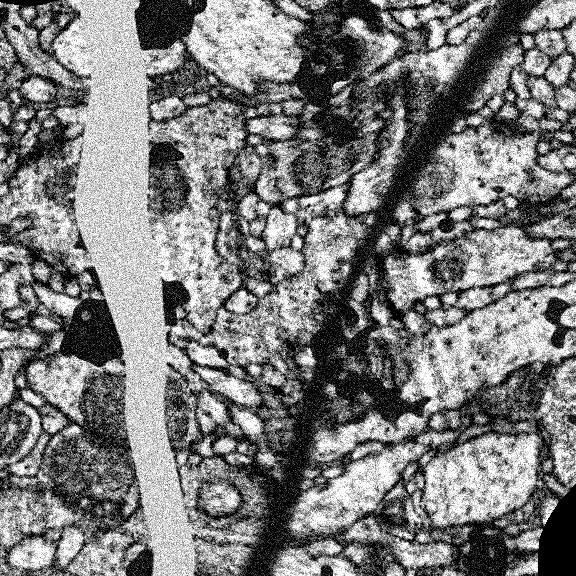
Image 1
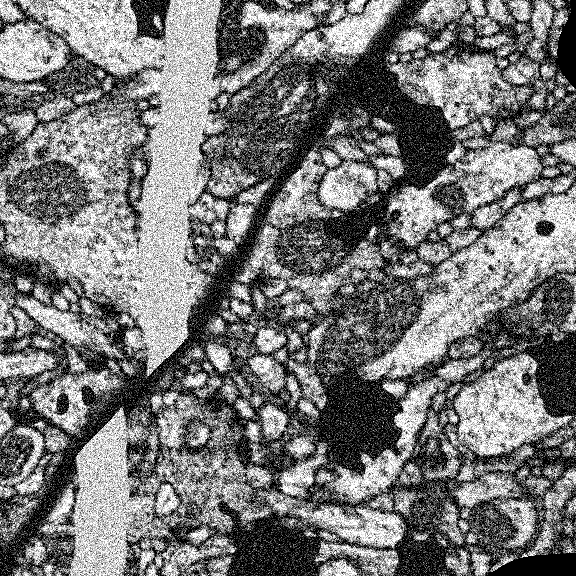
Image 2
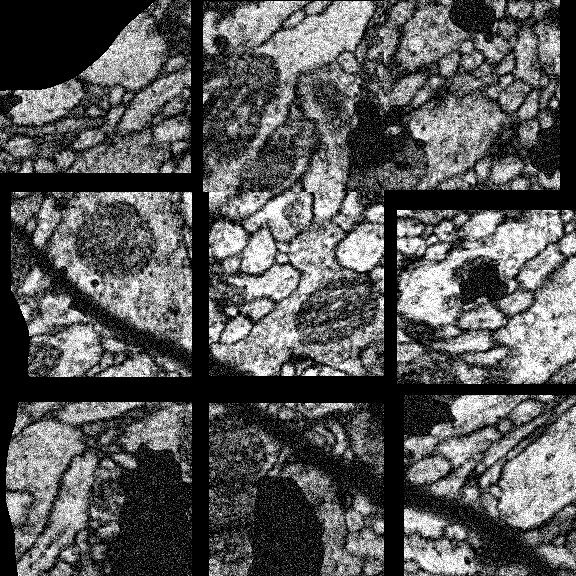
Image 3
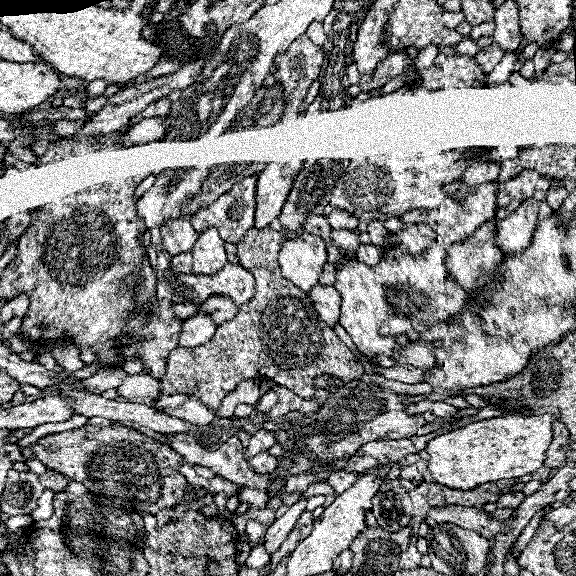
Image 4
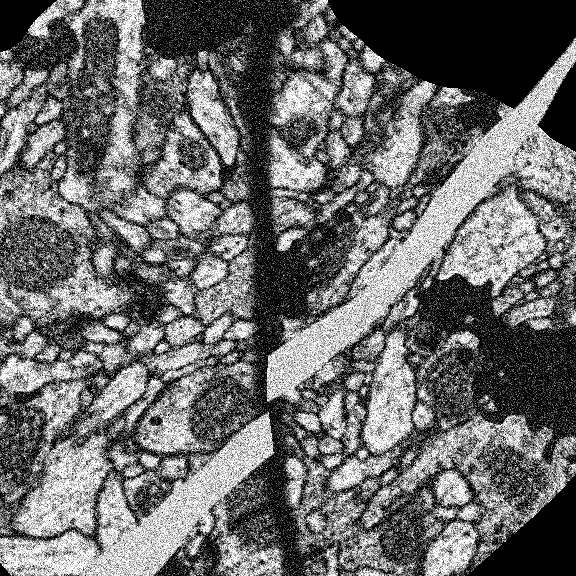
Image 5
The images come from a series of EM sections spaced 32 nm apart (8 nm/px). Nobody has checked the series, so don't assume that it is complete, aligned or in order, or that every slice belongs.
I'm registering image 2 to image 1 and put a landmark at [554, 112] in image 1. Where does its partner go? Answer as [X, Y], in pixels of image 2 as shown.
[510, 25]

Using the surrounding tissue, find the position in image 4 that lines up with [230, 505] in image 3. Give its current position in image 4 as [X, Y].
[106, 517]

